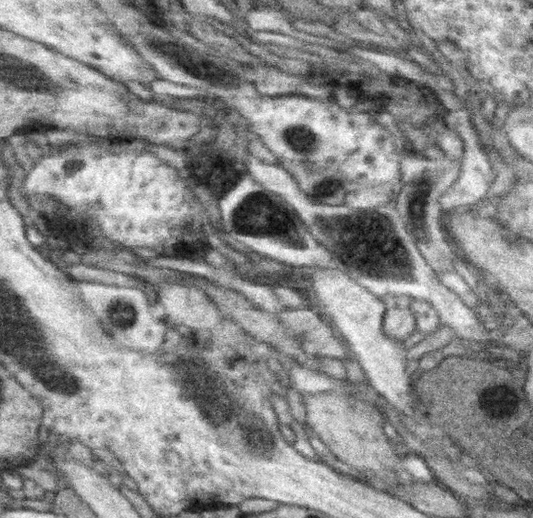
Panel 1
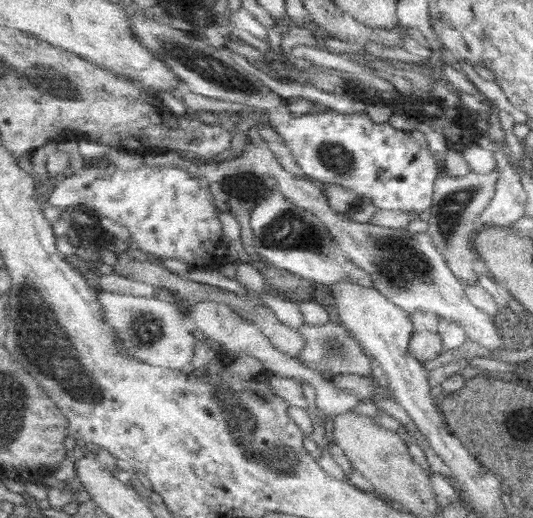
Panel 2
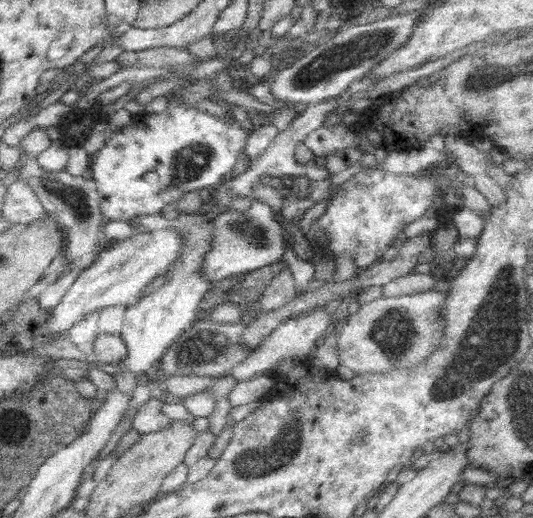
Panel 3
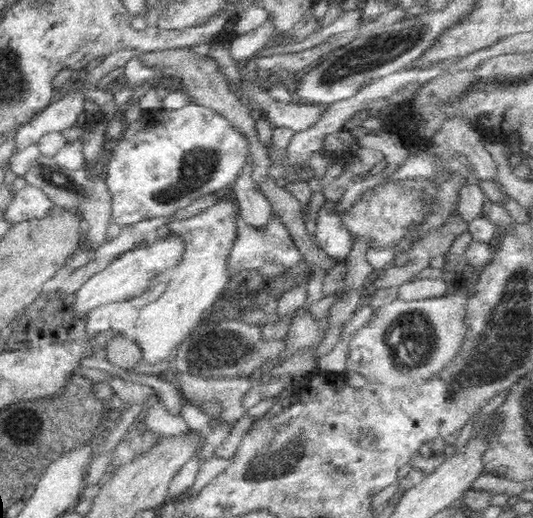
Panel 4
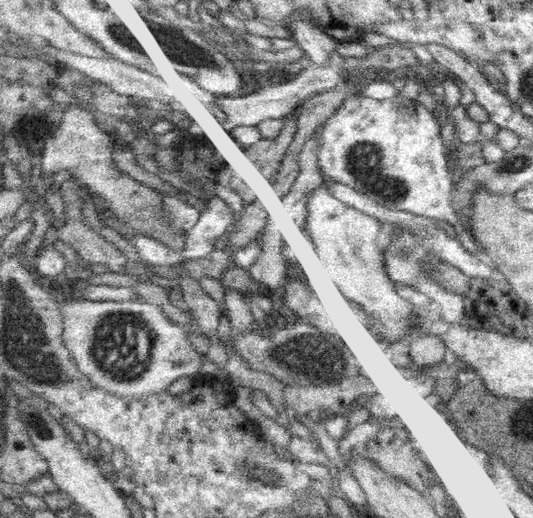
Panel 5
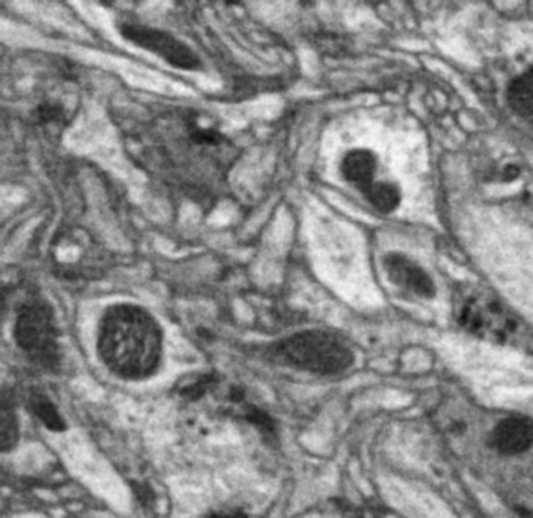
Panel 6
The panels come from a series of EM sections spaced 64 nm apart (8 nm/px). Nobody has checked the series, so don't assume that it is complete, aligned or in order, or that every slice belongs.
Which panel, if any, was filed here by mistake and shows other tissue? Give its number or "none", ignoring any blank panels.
none

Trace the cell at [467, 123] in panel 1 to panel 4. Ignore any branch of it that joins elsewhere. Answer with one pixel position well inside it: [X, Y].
[28, 203]

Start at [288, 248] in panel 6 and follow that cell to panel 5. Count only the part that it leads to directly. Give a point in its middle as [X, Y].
[270, 271]

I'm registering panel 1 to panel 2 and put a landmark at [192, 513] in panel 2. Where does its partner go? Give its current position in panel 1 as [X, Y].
[168, 500]

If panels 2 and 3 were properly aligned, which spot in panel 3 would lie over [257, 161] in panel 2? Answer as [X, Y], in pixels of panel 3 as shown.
[275, 161]

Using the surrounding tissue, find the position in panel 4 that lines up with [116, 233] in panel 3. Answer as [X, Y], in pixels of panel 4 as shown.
[129, 232]

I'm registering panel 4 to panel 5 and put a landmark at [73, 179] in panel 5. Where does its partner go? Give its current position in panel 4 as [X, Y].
[456, 171]

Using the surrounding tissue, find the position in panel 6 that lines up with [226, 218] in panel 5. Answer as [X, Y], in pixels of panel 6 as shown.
[231, 214]

